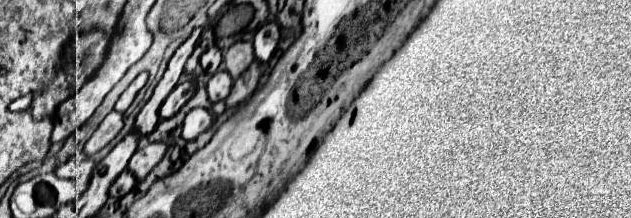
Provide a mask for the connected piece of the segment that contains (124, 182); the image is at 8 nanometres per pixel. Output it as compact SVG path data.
M124 171L124 173L112 183L112 187L110 187L110 197L120 199L120 197L128 195L136 185L138 185L138 179L136 179L130 171Z

